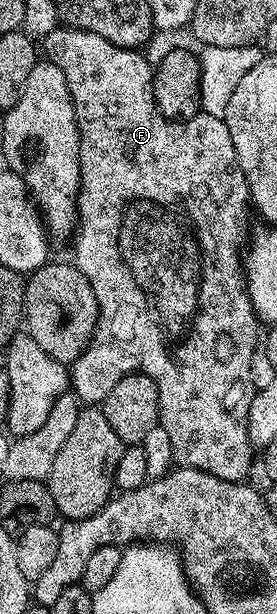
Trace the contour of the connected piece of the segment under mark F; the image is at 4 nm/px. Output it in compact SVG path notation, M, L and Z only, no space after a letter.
M60 24L55 27L53 32L49 32L41 39L41 54L44 59L53 64L57 64L57 68L61 68L61 72L65 75L65 84L69 84L69 96L73 100L73 108L75 109L75 119L77 120L77 128L79 129L79 196L77 199L77 229L74 231L73 239L75 238L75 258L73 264L85 276L85 280L89 280L89 284L93 288L93 296L97 300L97 308L99 309L99 318L95 322L95 334L91 338L90 344L84 349L76 362L70 363L69 366L69 386L73 393L79 397L80 403L83 404L101 404L107 398L109 392L113 392L113 384L117 384L117 380L121 380L127 374L147 374L157 384L157 392L159 393L159 425L163 427L166 434L166 440L171 447L171 457L176 467L188 466L194 470L201 472L209 472L213 476L217 476L221 480L229 480L230 482L243 482L246 479L246 474L251 470L251 453L253 447L250 442L250 433L247 430L247 417L249 416L250 402L253 395L253 383L251 380L251 369L253 368L253 356L255 351L261 346L261 330L259 334L259 326L261 327L260 319L255 312L255 305L251 303L251 291L249 289L248 279L245 277L245 246L243 250L243 237L247 234L247 206L252 205L251 193L247 187L245 180L245 172L241 172L239 161L237 160L237 152L233 148L233 136L229 136L229 128L227 123L222 118L217 116L209 116L205 113L197 113L189 120L184 122L172 122L170 118L162 118L159 110L155 107L153 100L153 84L151 83L151 75L153 66L146 61L144 55L135 48L124 48L113 44L109 40L105 40L105 36L97 36L93 32L85 32L84 30L76 30L73 26Z

